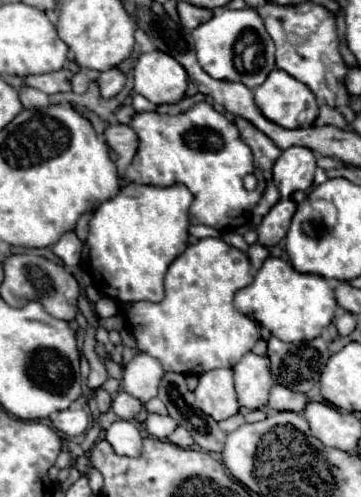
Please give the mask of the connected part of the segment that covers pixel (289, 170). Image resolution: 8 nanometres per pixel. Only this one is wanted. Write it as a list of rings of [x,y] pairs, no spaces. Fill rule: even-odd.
[[[288,147],[274,163],[274,185],[286,199],[294,191],[304,191],[312,185],[316,157],[306,147]]]

